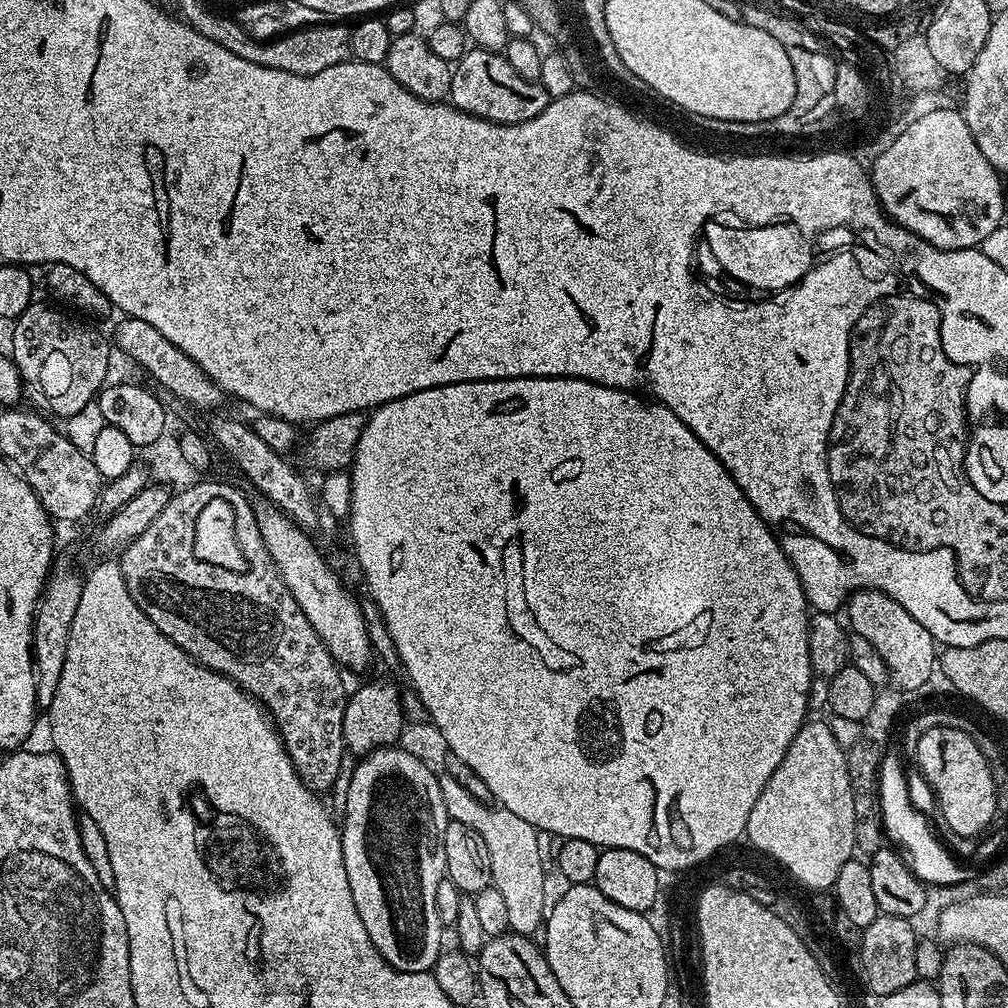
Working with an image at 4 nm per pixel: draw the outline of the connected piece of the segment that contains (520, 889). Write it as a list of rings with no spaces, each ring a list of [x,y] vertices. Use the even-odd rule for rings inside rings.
[[[447,772],[438,778],[449,819],[472,826],[482,834],[491,854],[493,887],[501,891],[509,912],[509,929],[520,935],[535,935],[546,916],[542,881],[546,864],[542,862],[538,830],[505,808],[480,802],[452,774]]]

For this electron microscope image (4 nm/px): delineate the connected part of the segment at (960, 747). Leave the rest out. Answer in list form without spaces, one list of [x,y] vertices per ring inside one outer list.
[[[930,729],[918,738],[914,754],[925,782],[936,795],[940,816],[944,819],[943,827],[962,837],[979,837],[985,831],[983,828],[996,816],[998,780],[973,737],[962,729]]]

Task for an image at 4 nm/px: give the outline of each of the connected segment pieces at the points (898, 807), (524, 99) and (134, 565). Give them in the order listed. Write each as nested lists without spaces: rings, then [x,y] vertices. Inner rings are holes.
[[[885,755],[880,762],[880,809],[887,839],[902,849],[912,873],[921,882],[931,886],[962,884],[969,879],[967,870],[958,862],[960,860],[945,847],[936,832],[932,833],[927,818],[912,805],[912,800],[908,797],[908,780],[904,777],[904,768],[896,756]]]
[[[469,47],[452,69],[452,90],[450,103],[466,114],[489,120],[495,124],[517,124],[526,122],[542,110],[546,110],[550,97],[539,80],[527,80],[506,62],[500,52],[485,48]]]
[[[210,478],[201,479],[204,480],[201,484],[192,482],[181,487],[177,491],[180,493],[177,496],[175,493],[169,499],[166,510],[162,510],[162,514],[158,514],[158,518],[154,518],[154,522],[150,522],[150,526],[146,526],[146,530],[142,530],[142,534],[138,534],[138,538],[134,538],[134,542],[130,542],[130,546],[119,553],[118,563],[122,570],[122,578],[126,582],[126,590],[130,590],[130,598],[138,602],[138,610],[142,610],[142,614],[150,618],[150,622],[154,622],[154,626],[158,626],[158,630],[162,630],[162,634],[166,634],[166,638],[174,642],[174,646],[178,646],[187,656],[197,660],[204,668],[230,678],[239,688],[255,696],[264,705],[280,734],[280,741],[284,743],[284,748],[288,751],[288,757],[292,760],[296,772],[313,792],[327,793],[338,777],[339,763],[346,755],[343,740],[343,715],[349,695],[342,688],[341,665],[337,664],[334,657],[328,653],[326,646],[318,638],[318,634],[314,634],[310,622],[306,620],[306,615],[299,609],[286,582],[280,577],[279,570],[267,552],[266,544],[259,533],[250,500],[247,500],[232,484],[219,484],[216,480],[206,479]]]

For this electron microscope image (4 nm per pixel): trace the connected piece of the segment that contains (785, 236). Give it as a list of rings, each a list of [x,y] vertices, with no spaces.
[[[710,222],[704,228],[704,235],[710,240],[712,259],[726,270],[732,281],[743,287],[753,287],[762,294],[792,287],[810,268],[808,256],[800,245],[801,233],[788,222],[773,222],[750,230],[729,230],[719,222]]]

